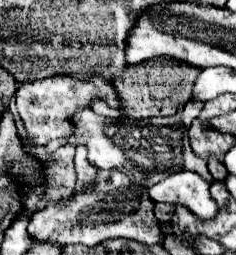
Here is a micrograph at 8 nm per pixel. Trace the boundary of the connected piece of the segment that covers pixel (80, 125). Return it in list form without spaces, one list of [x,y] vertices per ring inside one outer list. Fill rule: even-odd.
[[[187,102],[187,106],[173,116],[149,118],[149,120],[137,120],[137,118],[125,118],[125,116],[113,120],[107,116],[99,116],[91,108],[87,108],[79,112],[79,122],[75,122],[75,134],[71,134],[71,138],[65,138],[61,142],[71,146],[79,146],[79,144],[85,146],[89,152],[87,158],[93,166],[105,168],[105,170],[119,168],[131,178],[131,182],[143,184],[145,188],[151,188],[153,184],[161,182],[163,178],[179,170],[191,170],[213,184],[217,180],[213,178],[205,162],[191,152],[189,138],[187,138],[187,130],[193,118],[201,112],[201,108],[203,104],[199,102]]]

